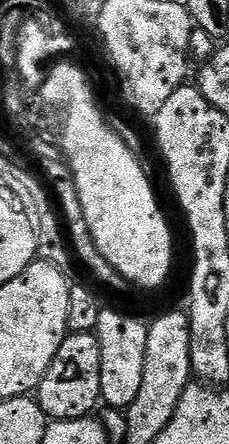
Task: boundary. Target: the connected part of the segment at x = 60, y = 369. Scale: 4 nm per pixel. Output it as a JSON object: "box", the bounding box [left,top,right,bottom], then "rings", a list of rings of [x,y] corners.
{"box":[34,333,102,419],"rings":[[[69,333],[42,376],[34,397],[49,419],[83,417],[101,401],[102,352],[95,333]]]}

